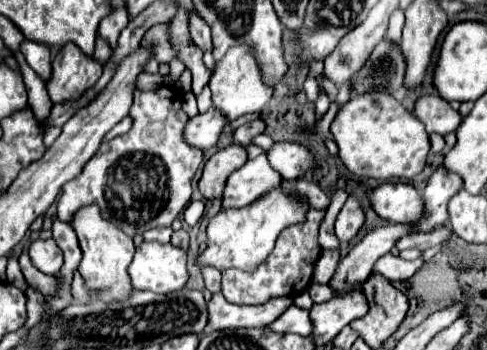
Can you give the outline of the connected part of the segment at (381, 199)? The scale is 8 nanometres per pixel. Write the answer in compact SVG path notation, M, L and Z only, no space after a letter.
M383 183L371 191L371 207L375 213L389 223L407 223L419 217L419 209L423 209L423 201L419 201L419 191L407 183Z

